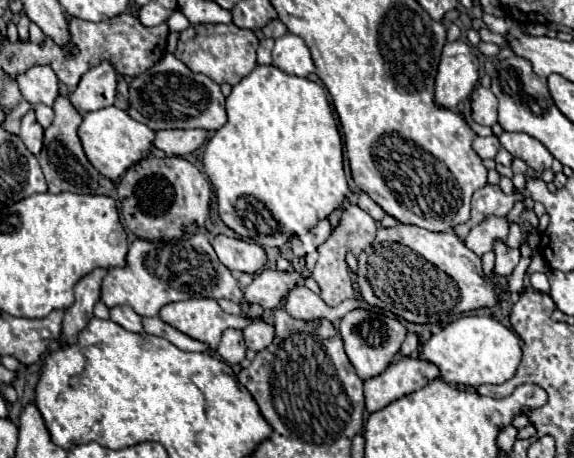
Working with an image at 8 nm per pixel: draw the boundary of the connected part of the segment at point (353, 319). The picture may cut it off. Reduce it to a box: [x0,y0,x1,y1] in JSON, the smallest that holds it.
[339,310,407,380]

